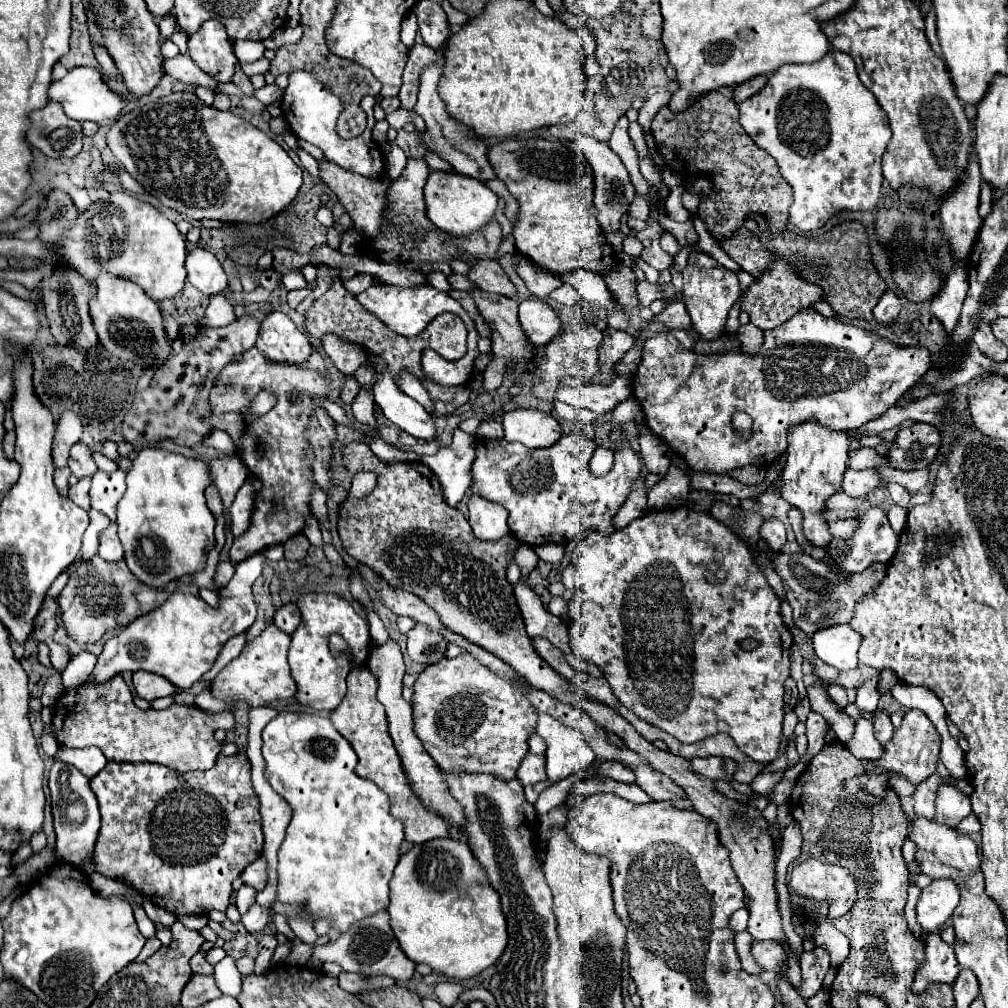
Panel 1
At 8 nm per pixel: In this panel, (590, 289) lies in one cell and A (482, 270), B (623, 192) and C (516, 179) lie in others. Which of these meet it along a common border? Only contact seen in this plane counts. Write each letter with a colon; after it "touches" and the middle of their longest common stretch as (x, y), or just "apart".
A: apart
B: apart
C: touches (582, 268)

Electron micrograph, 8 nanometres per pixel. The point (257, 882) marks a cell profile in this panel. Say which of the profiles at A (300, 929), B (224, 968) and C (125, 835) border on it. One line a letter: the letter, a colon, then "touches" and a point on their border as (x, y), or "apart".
A: apart
B: apart
C: touches (250, 864)

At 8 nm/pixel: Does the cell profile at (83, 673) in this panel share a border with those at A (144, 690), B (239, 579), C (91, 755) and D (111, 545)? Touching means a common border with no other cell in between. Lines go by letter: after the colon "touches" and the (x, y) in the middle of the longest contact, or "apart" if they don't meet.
A: apart
B: touches (93, 668)
C: apart
D: apart

